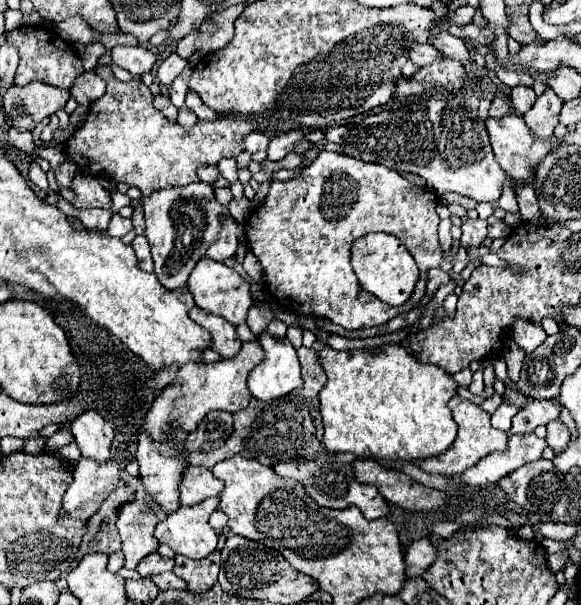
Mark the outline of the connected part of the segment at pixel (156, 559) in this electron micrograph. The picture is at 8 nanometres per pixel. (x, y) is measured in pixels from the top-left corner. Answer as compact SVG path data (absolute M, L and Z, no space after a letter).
M158 551L156 553L150 553L146 559L142 559L136 567L136 571L142 575L142 577L150 577L154 573L164 573L164 571L172 571L174 569L174 559L168 559L168 557L162 557Z

